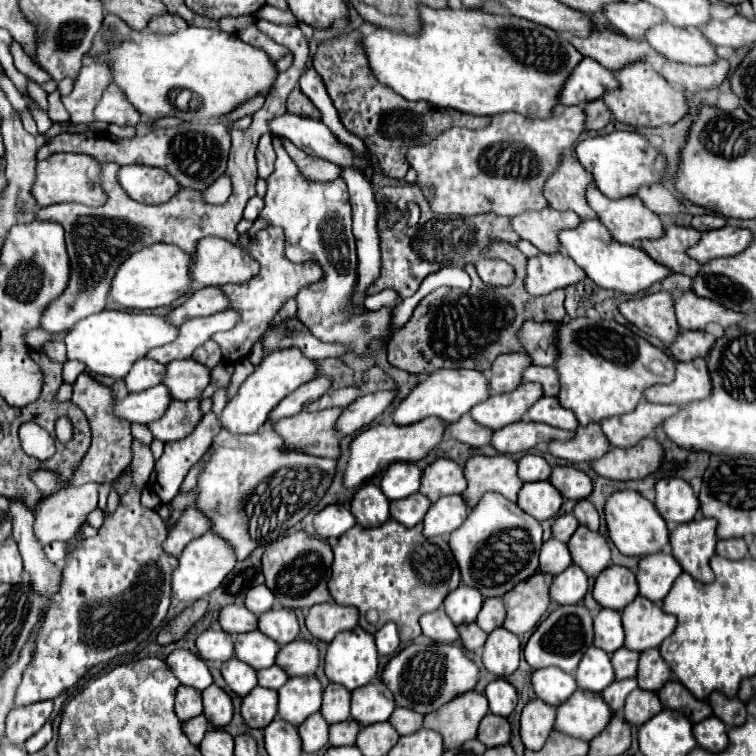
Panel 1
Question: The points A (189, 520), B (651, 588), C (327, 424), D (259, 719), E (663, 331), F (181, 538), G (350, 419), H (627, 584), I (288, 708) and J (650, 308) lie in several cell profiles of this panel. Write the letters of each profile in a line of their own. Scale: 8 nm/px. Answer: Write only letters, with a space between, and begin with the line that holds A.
A F
B
C
D
E J
G
H
I

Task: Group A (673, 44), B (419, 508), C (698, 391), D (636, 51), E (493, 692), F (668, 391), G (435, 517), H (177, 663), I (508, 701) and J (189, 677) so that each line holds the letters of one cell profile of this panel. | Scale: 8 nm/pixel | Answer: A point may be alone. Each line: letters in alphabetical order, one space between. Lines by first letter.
A
B
C F
D
E I
G
H J

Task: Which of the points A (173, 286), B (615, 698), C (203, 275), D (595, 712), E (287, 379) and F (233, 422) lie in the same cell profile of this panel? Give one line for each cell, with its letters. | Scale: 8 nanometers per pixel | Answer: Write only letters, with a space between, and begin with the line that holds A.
A
B
C
D
E F

